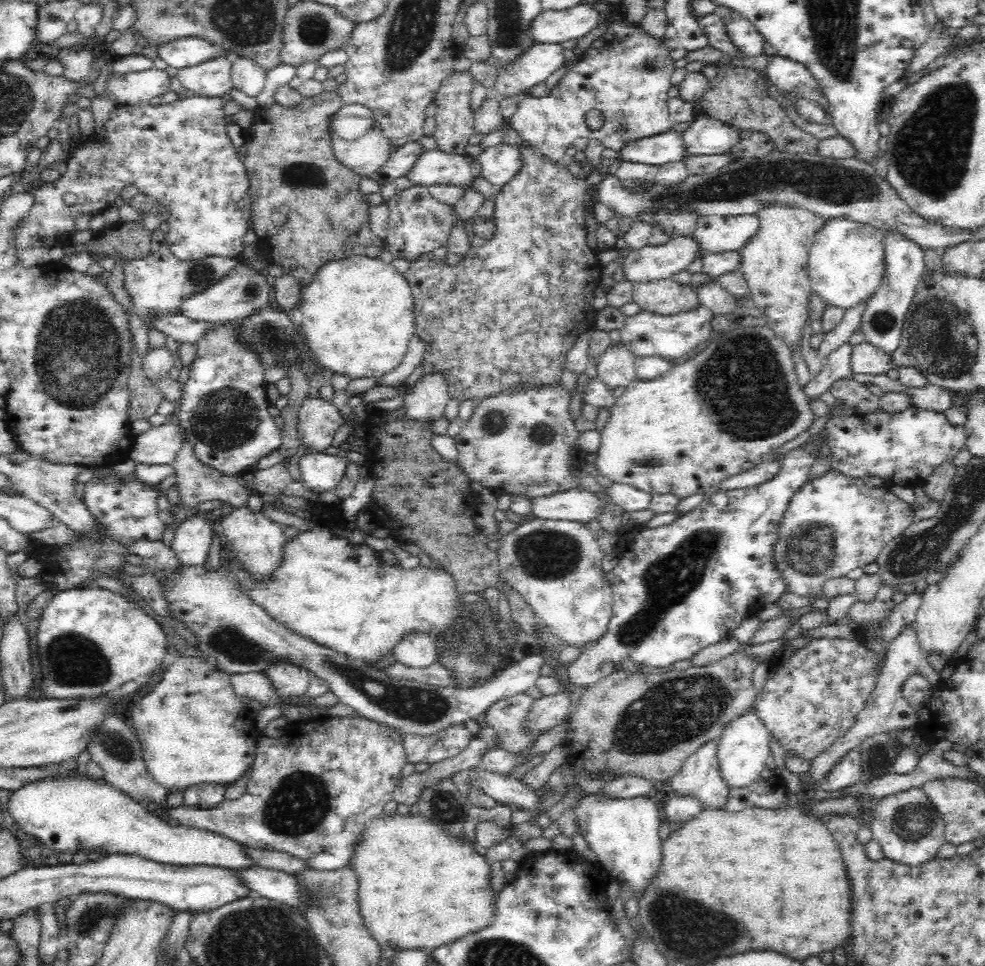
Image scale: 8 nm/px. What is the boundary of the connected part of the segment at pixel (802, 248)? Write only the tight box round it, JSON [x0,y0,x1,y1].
[741,206,826,348]

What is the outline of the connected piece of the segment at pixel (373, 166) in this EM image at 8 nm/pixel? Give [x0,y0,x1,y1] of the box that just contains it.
[334,140,391,176]

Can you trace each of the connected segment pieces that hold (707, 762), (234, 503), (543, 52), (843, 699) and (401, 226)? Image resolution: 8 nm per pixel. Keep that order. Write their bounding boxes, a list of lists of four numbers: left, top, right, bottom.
[[670,741,731,811],[173,439,251,519],[495,43,564,97],[754,637,877,761],[384,185,460,260]]

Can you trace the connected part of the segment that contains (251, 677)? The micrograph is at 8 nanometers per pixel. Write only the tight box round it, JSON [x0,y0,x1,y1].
[224,671,282,708]

